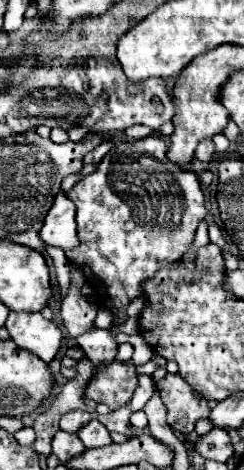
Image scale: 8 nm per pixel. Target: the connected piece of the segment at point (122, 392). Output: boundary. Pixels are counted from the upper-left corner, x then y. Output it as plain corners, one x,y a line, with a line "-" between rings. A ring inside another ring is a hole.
112,361
94,369
92,379
84,389
84,397
104,403
110,409
118,409
132,399
132,393
138,385
138,375
132,363

